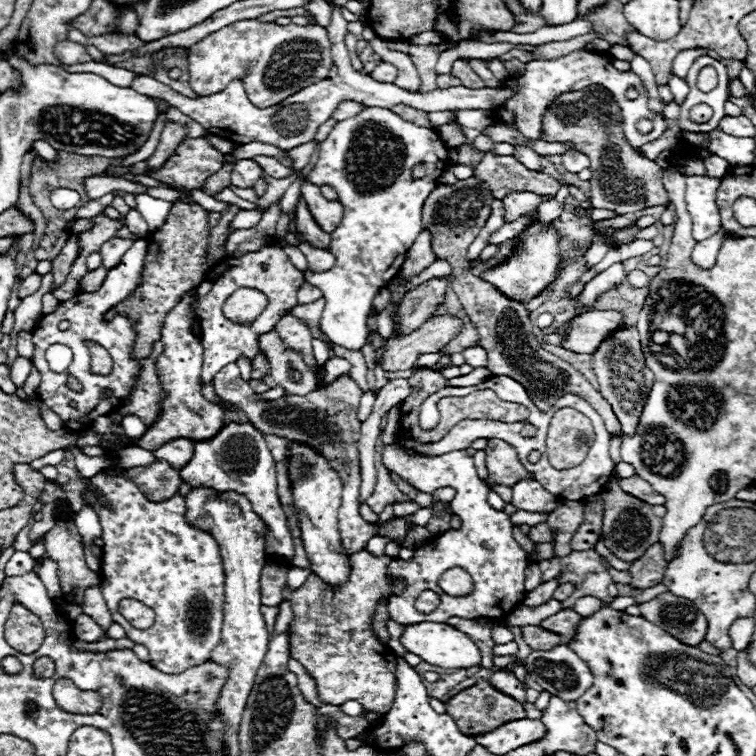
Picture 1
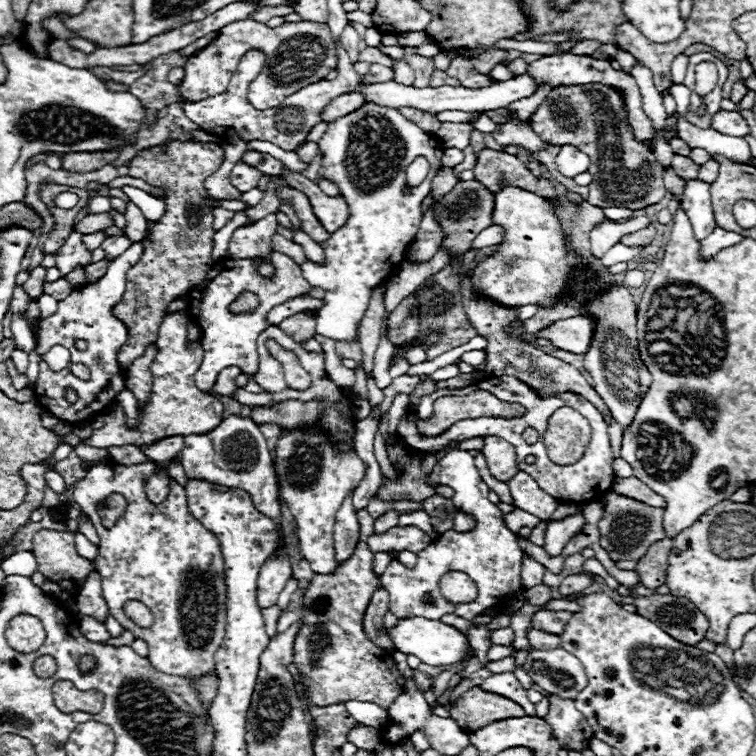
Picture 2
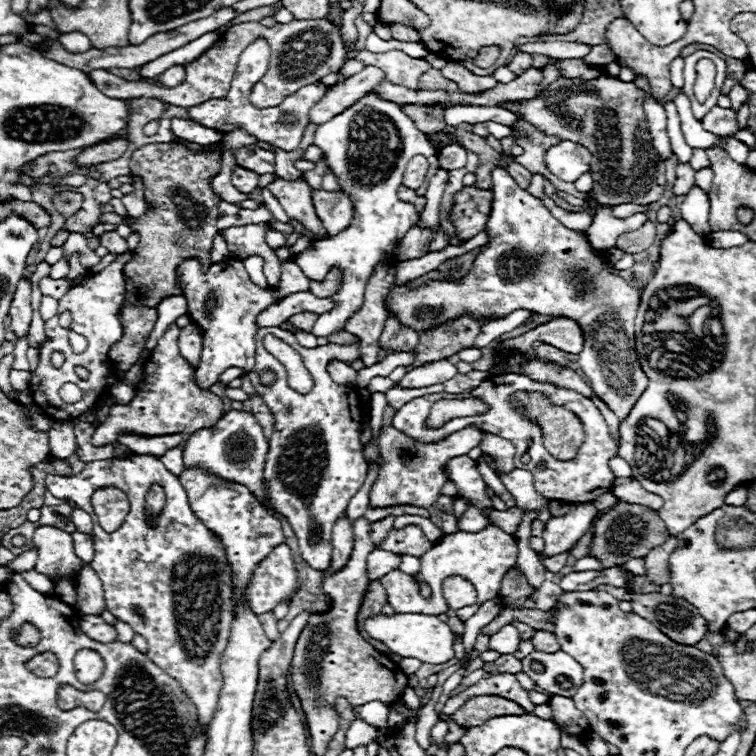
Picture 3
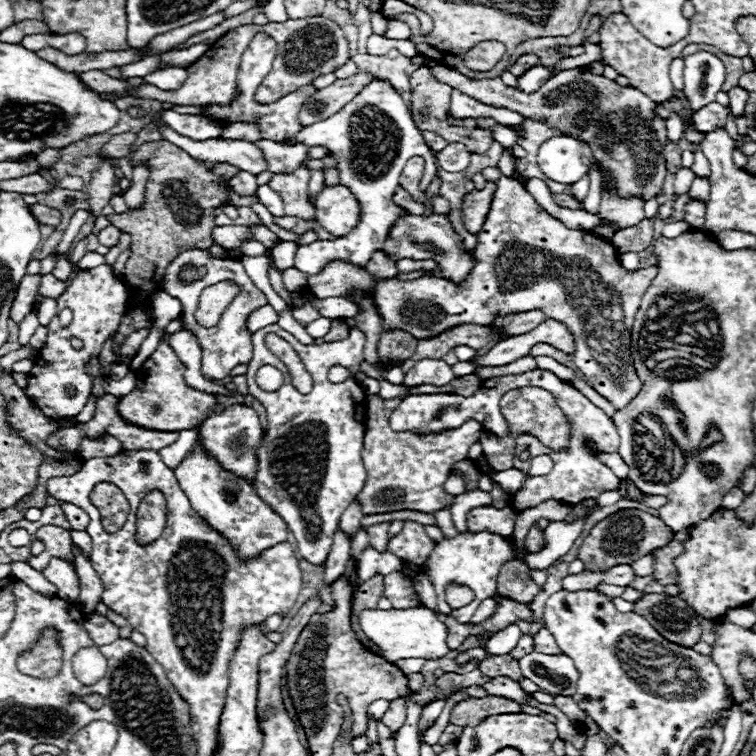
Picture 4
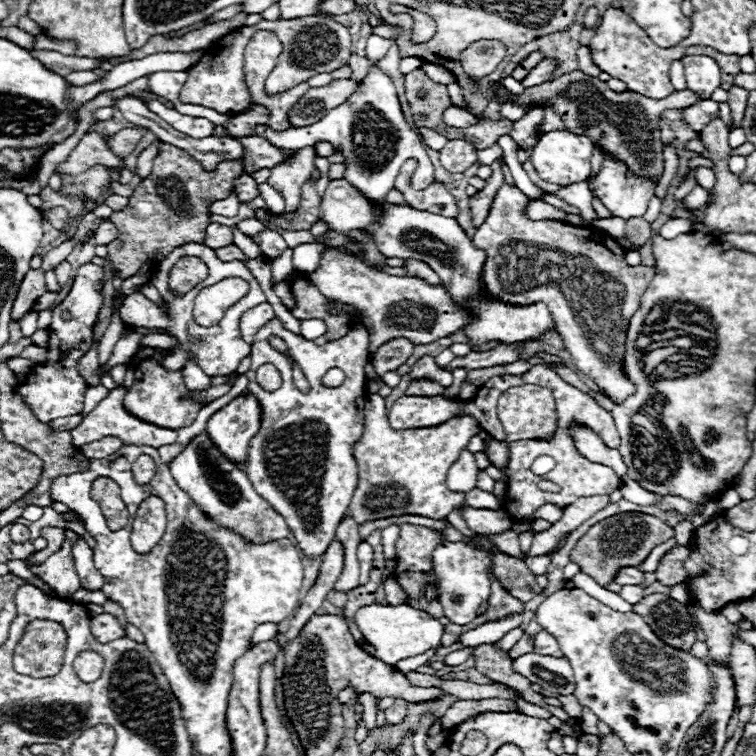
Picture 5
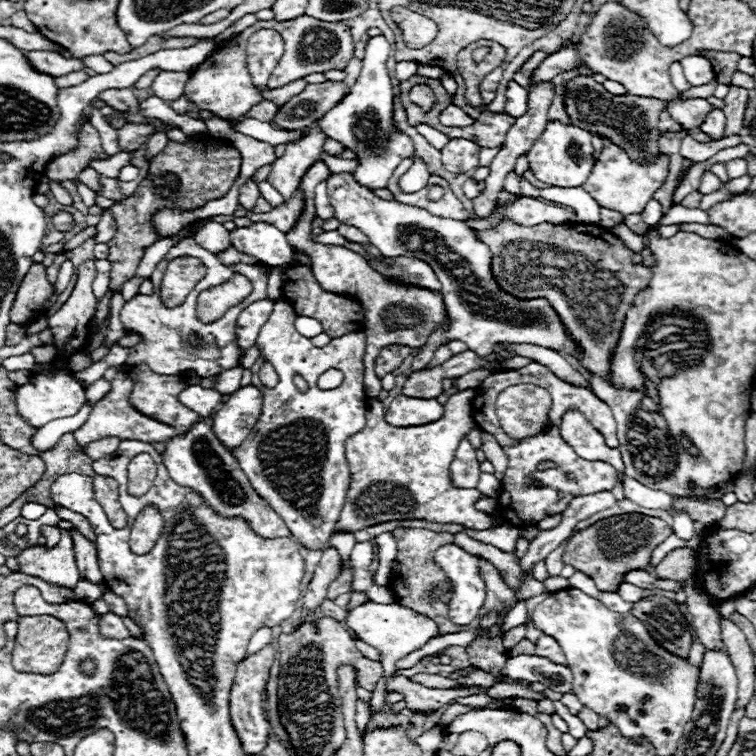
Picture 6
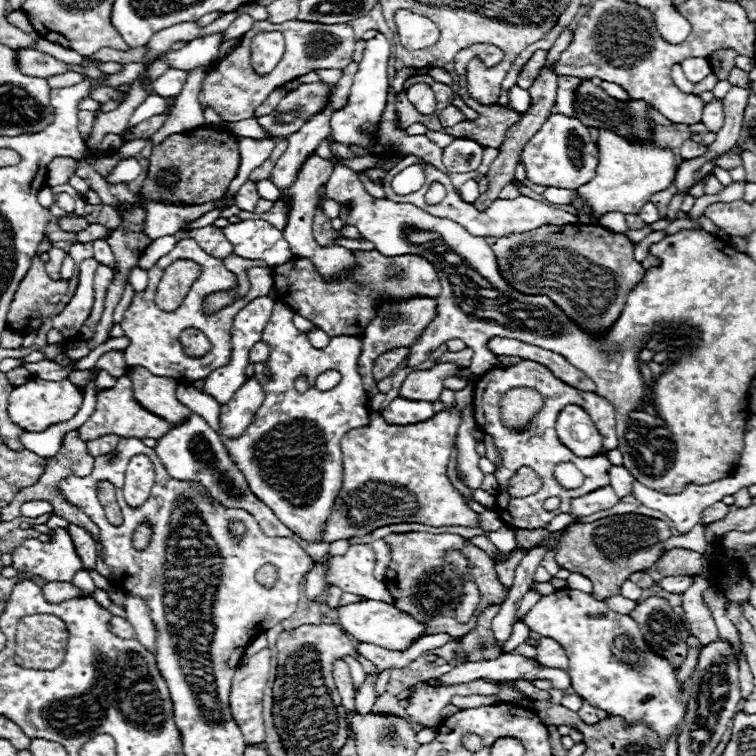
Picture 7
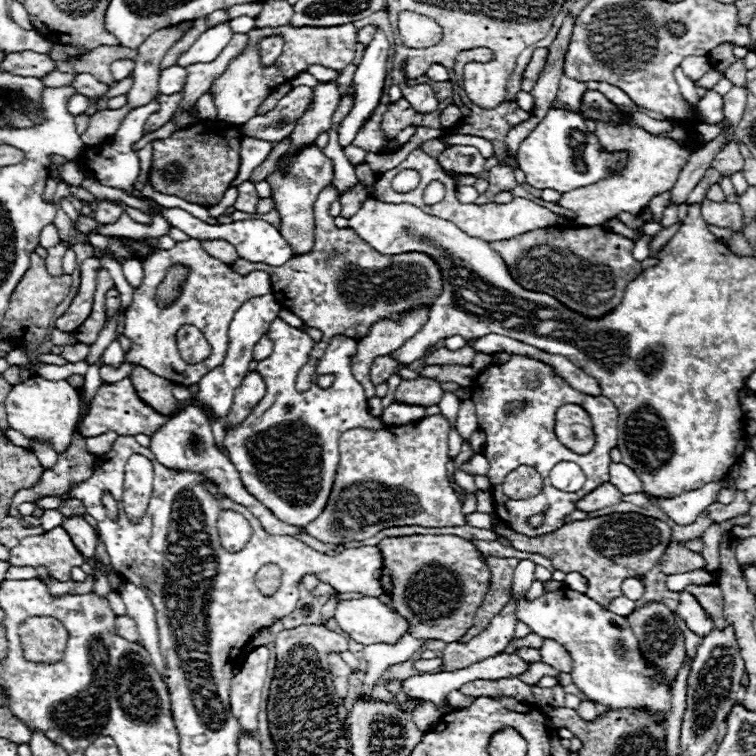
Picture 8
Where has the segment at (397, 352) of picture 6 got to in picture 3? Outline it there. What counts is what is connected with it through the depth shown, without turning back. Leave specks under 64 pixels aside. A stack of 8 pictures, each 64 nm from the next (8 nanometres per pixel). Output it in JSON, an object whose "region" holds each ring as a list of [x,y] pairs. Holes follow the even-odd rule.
{"region":[[[390,314],[384,324],[380,346],[390,348],[392,352],[414,350],[418,346],[418,332],[410,326],[404,326],[394,314]]]}

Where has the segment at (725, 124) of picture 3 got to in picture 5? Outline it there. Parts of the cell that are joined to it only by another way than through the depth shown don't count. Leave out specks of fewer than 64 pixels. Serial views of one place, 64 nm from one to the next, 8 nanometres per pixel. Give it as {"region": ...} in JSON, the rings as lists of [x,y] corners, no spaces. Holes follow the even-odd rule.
{"region":[[[702,100],[683,109],[682,115],[690,128],[700,132],[712,118],[720,116],[720,106],[714,100]]]}

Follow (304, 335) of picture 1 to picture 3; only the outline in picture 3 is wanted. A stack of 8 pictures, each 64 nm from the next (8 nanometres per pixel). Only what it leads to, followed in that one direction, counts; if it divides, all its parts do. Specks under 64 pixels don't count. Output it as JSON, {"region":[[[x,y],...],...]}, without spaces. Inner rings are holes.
{"region":[[[300,312],[296,316],[292,316],[292,320],[288,320],[294,328],[304,330],[304,332],[312,332],[312,324],[316,322],[316,314],[312,312]]]}

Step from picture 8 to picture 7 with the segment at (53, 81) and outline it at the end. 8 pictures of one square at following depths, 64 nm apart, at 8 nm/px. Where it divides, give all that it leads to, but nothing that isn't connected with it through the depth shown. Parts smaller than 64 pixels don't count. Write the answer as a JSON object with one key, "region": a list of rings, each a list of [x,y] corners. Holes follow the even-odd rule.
{"region":[[[66,72],[66,74],[58,74],[58,76],[48,78],[48,84],[52,88],[64,88],[64,86],[78,84],[80,80],[84,80],[84,74],[80,74],[80,72]]]}

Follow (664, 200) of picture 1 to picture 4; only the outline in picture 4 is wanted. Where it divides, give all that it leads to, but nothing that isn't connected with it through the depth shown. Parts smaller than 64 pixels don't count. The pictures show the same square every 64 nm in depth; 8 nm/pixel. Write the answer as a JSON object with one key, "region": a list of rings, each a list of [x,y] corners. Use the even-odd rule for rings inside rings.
{"region":[[[445,65],[431,67],[430,70],[438,81],[484,104],[514,110],[526,120],[544,120],[548,126],[558,128],[562,134],[586,142],[592,148],[602,178],[614,178],[616,196],[642,196],[644,200],[650,200],[662,192],[666,164],[656,134],[654,130],[650,130],[650,112],[658,104],[652,102],[638,88],[618,86],[614,80],[594,76],[582,68],[576,68],[556,74],[536,92],[524,94],[504,86],[500,78],[472,80]]]}

